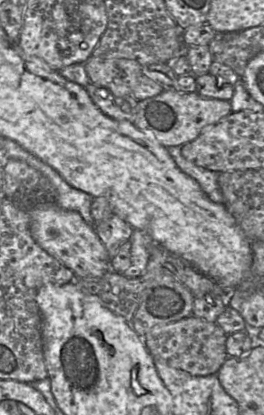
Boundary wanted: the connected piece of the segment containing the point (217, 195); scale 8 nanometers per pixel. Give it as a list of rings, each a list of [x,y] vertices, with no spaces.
[[[179,146],[168,148],[169,154],[172,156],[179,169],[195,179],[212,202],[224,204],[224,198],[218,185],[219,173],[189,162],[182,156],[181,148],[182,147]]]

